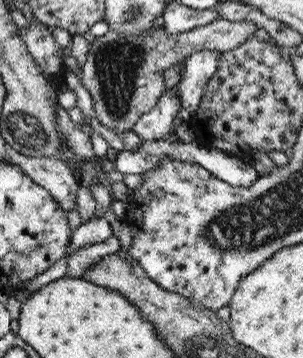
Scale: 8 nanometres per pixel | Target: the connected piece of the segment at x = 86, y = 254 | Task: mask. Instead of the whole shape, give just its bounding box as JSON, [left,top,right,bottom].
[67,237,120,279]

